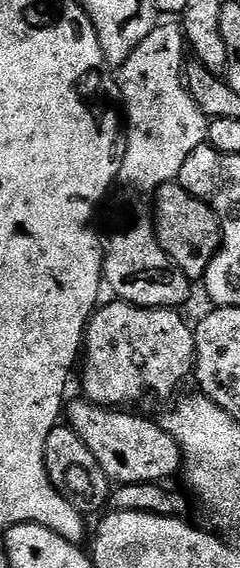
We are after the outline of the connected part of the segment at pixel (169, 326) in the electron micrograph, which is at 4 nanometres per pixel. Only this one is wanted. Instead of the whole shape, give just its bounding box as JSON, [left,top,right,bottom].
[81,300,195,408]

